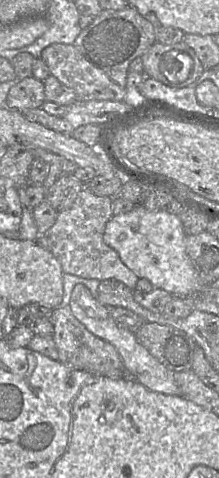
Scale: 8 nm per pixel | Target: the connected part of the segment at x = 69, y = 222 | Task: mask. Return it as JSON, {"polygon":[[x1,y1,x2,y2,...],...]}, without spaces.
{"polygon":[[82,189,74,203,58,213,54,225,36,240,60,262,66,274,86,279,117,280,135,290,139,277,120,259,119,254,103,239,107,222,112,218,112,197,96,196]]}

